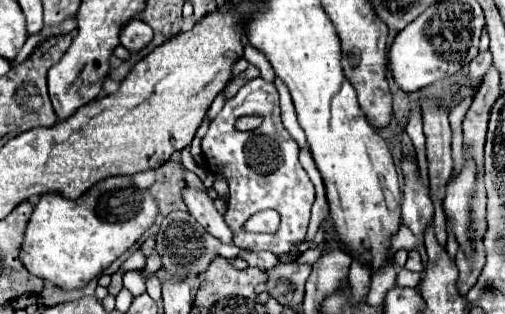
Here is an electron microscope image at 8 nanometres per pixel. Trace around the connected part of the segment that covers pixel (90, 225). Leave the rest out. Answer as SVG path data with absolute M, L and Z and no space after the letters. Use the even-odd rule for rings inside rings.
M108 177L76 201L46 193L40 197L28 221L20 247L20 261L32 275L50 281L56 287L86 287L138 241L154 223L156 213L154 197L148 191L132 187L130 177Z

